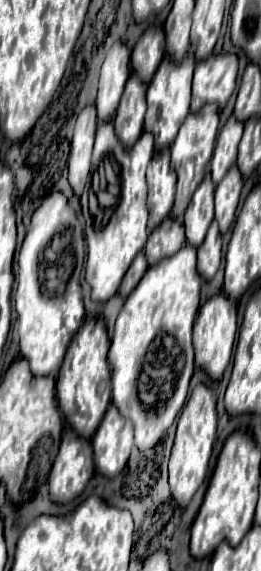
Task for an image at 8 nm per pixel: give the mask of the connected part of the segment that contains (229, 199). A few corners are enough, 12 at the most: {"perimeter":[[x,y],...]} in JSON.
{"perimeter":[[232,165],[216,185],[216,221],[222,233],[234,223],[242,175]]}

